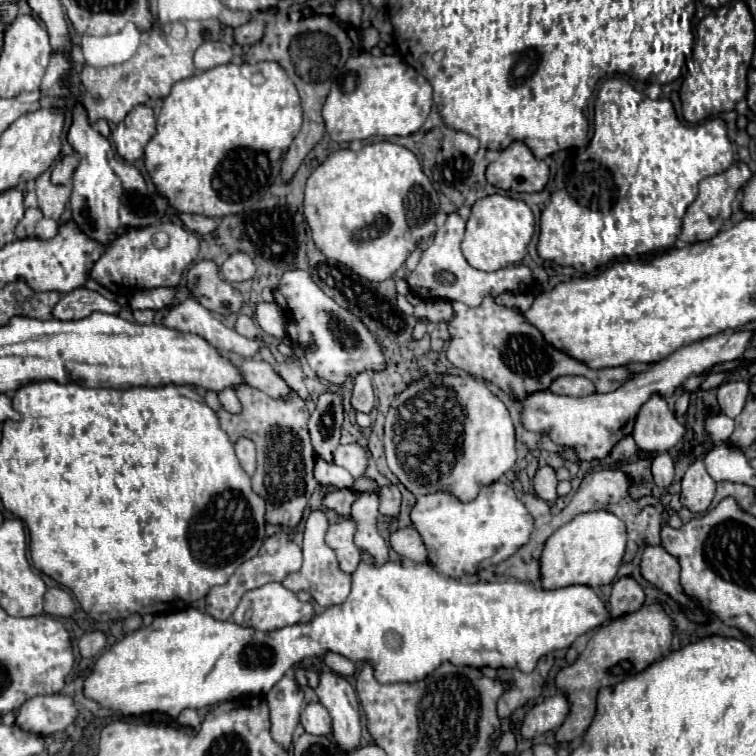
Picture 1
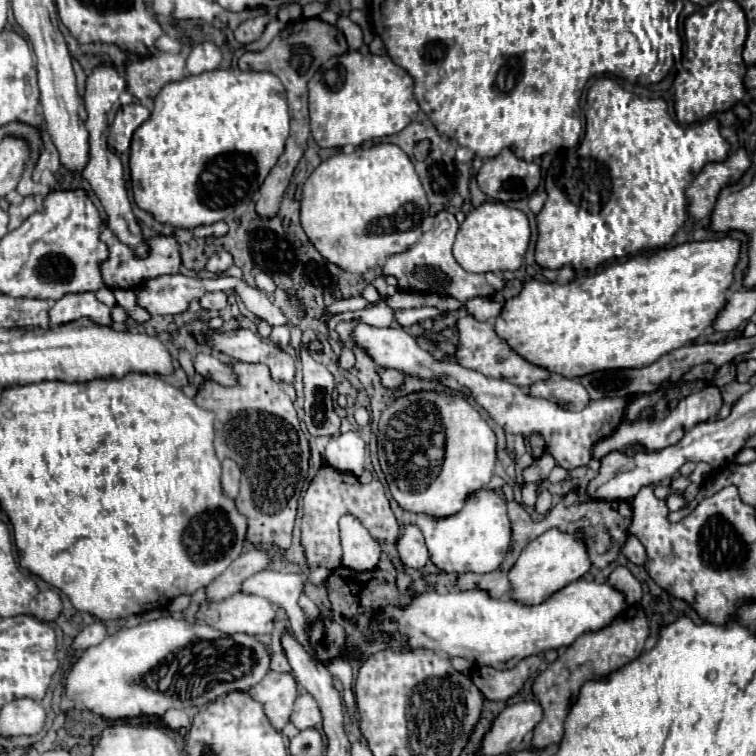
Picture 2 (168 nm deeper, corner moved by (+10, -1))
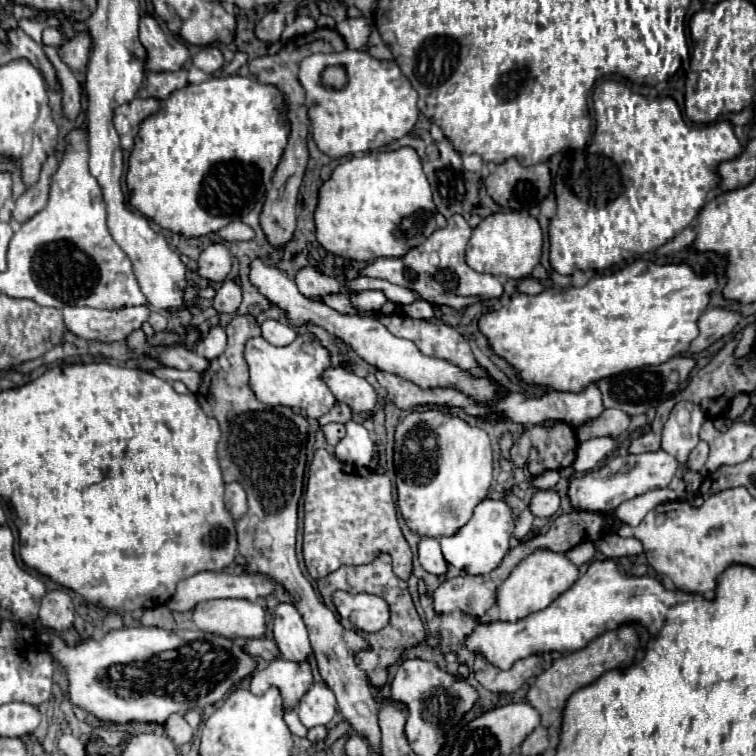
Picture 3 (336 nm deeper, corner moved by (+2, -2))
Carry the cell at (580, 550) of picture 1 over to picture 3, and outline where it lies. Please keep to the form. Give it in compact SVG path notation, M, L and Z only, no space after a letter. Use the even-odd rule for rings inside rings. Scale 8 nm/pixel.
M546 548L534 550L514 568L514 572L506 578L506 584L498 588L500 620L520 620L532 612L544 610L560 594L564 594L578 578L580 578L578 566L572 564L564 552L552 552Z

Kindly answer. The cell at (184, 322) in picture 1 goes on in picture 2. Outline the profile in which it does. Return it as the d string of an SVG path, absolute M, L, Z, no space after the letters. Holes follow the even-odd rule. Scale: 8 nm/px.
M236 329L228 333L214 333L210 345L216 351L222 351L236 361L244 363L264 363L270 369L270 375L276 383L294 385L296 377L296 359L280 349L278 345L264 341L260 335L250 329Z

